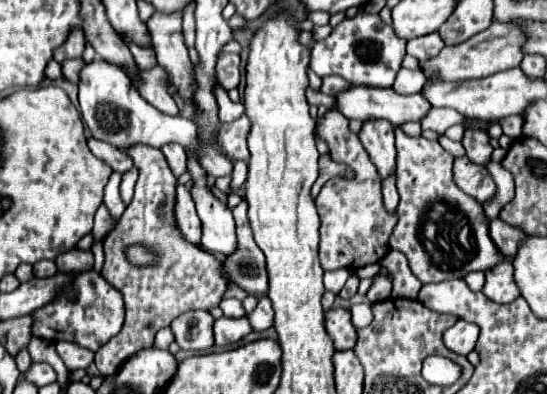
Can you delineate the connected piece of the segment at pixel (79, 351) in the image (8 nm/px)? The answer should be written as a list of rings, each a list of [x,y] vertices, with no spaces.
[[[58,341],[56,343],[56,353],[60,355],[60,359],[66,363],[68,371],[76,371],[76,369],[86,369],[92,361],[94,361],[94,353],[76,345],[76,343],[68,343],[68,341]]]

